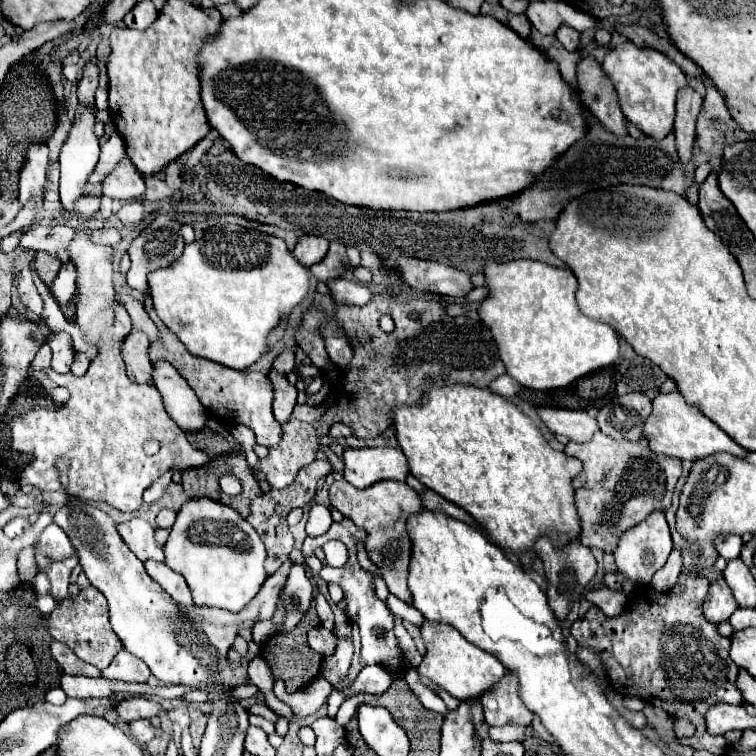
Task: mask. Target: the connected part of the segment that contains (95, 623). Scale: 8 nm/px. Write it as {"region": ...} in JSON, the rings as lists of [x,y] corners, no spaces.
{"region":[[[94,586],[82,588],[76,596],[68,596],[66,600],[58,602],[54,612],[48,618],[48,628],[50,628],[50,634],[54,636],[54,640],[60,640],[78,658],[82,658],[88,664],[94,664],[100,670],[104,670],[112,662],[112,658],[118,654],[118,650],[124,648],[120,638],[114,634],[114,630],[110,626],[106,598]]]}

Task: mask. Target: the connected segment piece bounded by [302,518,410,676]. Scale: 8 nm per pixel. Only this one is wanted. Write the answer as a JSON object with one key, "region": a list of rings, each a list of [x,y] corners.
{"region":[[[344,518],[342,524],[332,524],[330,530],[324,536],[318,538],[306,538],[304,540],[304,548],[302,548],[302,556],[314,556],[314,550],[324,546],[328,540],[340,540],[346,544],[350,556],[348,562],[342,568],[332,568],[328,564],[322,566],[320,570],[320,578],[324,578],[326,582],[336,582],[342,586],[344,590],[344,598],[346,598],[346,616],[350,622],[356,622],[360,628],[360,636],[362,636],[362,654],[360,654],[360,666],[372,666],[378,664],[382,668],[386,668],[390,674],[398,676],[398,674],[406,674],[410,668],[410,660],[406,658],[404,650],[398,646],[396,634],[394,634],[394,620],[390,616],[390,610],[386,606],[386,602],[378,600],[378,596],[374,594],[374,576],[366,570],[360,568],[360,564],[356,562],[356,542],[362,540],[364,542],[364,532],[360,532],[350,520]]]}

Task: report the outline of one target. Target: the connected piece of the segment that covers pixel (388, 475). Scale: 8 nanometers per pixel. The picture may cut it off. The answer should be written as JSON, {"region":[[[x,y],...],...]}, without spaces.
{"region":[[[348,448],[342,458],[344,478],[356,488],[368,488],[380,480],[404,482],[410,474],[400,448]]]}

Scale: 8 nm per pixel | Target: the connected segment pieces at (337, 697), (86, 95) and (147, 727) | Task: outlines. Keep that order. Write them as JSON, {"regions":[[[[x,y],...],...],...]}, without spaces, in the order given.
{"regions":[[[[332,690],[332,694],[328,696],[328,716],[330,718],[336,716],[336,712],[338,712],[338,708],[340,708],[342,702],[344,702],[344,694],[338,692],[338,690]]],[[[90,60],[82,72],[82,78],[78,80],[78,102],[82,106],[92,108],[96,88],[98,88],[98,68],[96,68],[94,60]]],[[[150,720],[130,722],[130,732],[132,732],[132,736],[134,736],[140,744],[146,744],[146,742],[150,742],[150,740],[156,736],[156,728],[152,726]]]]}

